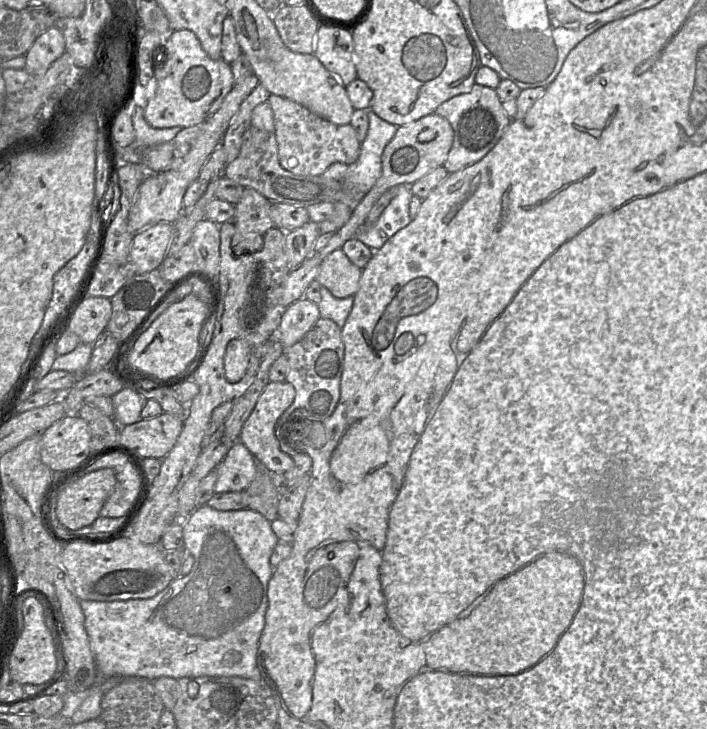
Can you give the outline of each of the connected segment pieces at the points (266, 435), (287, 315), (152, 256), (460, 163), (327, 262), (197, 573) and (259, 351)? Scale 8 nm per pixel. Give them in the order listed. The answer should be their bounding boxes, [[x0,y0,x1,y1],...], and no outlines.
[[239,381,295,473],[276,297,320,347],[129,222,172,274],[435,83,511,173],[315,248,362,298],[80,504,279,680],[224,339,267,383]]

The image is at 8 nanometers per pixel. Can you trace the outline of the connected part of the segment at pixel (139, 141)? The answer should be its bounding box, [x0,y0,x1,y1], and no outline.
[132,105,182,150]

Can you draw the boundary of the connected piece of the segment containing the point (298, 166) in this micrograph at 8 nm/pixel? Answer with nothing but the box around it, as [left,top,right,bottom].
[270,94,361,176]

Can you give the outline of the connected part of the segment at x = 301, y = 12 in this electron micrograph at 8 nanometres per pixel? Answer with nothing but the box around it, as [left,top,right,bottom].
[268,4,318,54]

